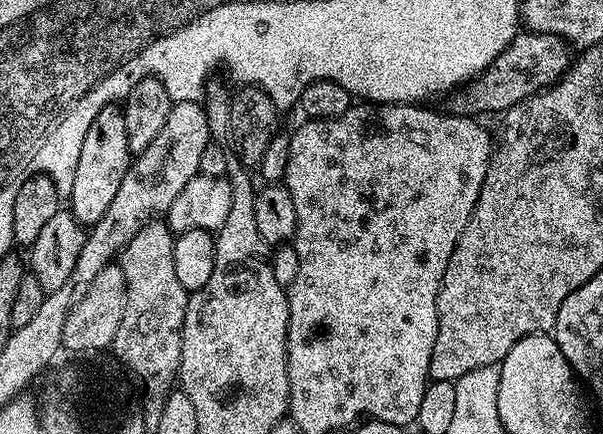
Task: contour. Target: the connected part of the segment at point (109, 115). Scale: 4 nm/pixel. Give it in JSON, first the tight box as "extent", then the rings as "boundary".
{"extent":[69,106,133,229],"boundary":[[[118,106],[103,107],[89,125],[85,141],[81,141],[81,157],[77,157],[77,173],[73,173],[73,189],[69,196],[69,210],[76,221],[90,229],[105,216],[113,202],[121,181],[133,160],[129,149],[129,133],[125,133],[125,117]]]}

